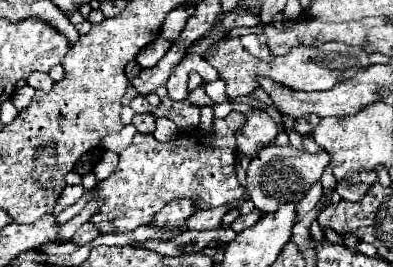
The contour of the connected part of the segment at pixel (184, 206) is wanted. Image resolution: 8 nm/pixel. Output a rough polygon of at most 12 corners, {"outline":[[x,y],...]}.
{"outline":[[187,200],[165,204],[153,218],[155,226],[183,226],[193,214]]}

